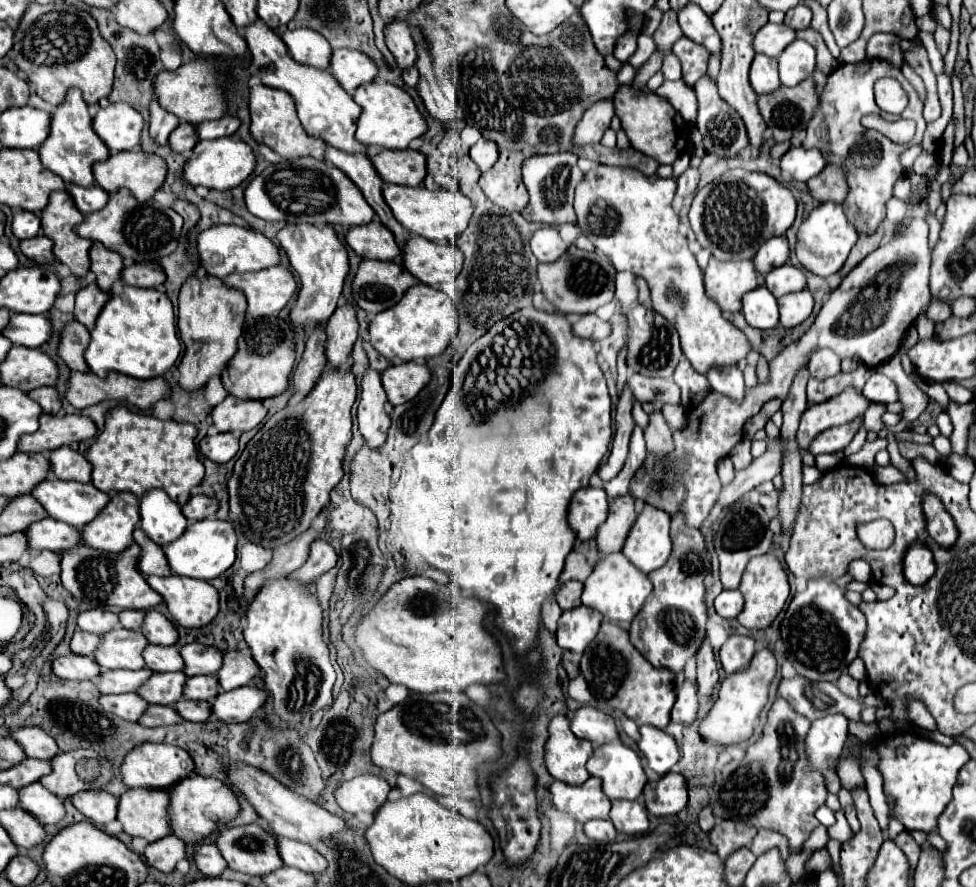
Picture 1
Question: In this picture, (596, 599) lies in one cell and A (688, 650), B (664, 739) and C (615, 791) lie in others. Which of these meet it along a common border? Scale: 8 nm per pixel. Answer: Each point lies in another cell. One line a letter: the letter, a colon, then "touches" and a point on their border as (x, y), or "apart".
A: touches (648, 597)
B: apart
C: apart

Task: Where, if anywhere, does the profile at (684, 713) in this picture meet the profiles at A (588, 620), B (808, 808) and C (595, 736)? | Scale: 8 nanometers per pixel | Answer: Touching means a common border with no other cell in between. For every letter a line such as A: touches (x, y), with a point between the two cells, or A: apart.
A: apart
B: apart
C: apart

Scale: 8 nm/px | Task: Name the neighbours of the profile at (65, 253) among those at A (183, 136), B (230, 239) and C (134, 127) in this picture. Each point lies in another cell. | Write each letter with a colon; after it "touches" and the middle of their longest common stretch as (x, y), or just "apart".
A: apart
B: apart
C: apart

